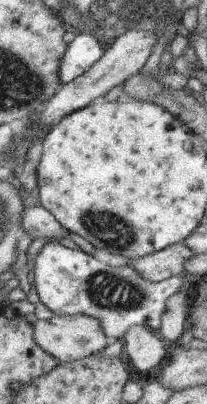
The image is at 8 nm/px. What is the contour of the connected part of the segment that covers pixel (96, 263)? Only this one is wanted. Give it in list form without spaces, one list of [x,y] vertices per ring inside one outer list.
[[[48,242],[42,252],[35,258],[32,268],[35,275],[35,290],[43,304],[60,316],[76,316],[86,314],[100,320],[104,326],[104,334],[113,342],[125,340],[132,326],[144,326],[157,332],[160,327],[162,313],[166,312],[166,302],[182,291],[182,277],[172,277],[161,282],[152,282],[136,272],[136,266],[129,263],[114,267],[98,258],[62,246],[60,242]]]

